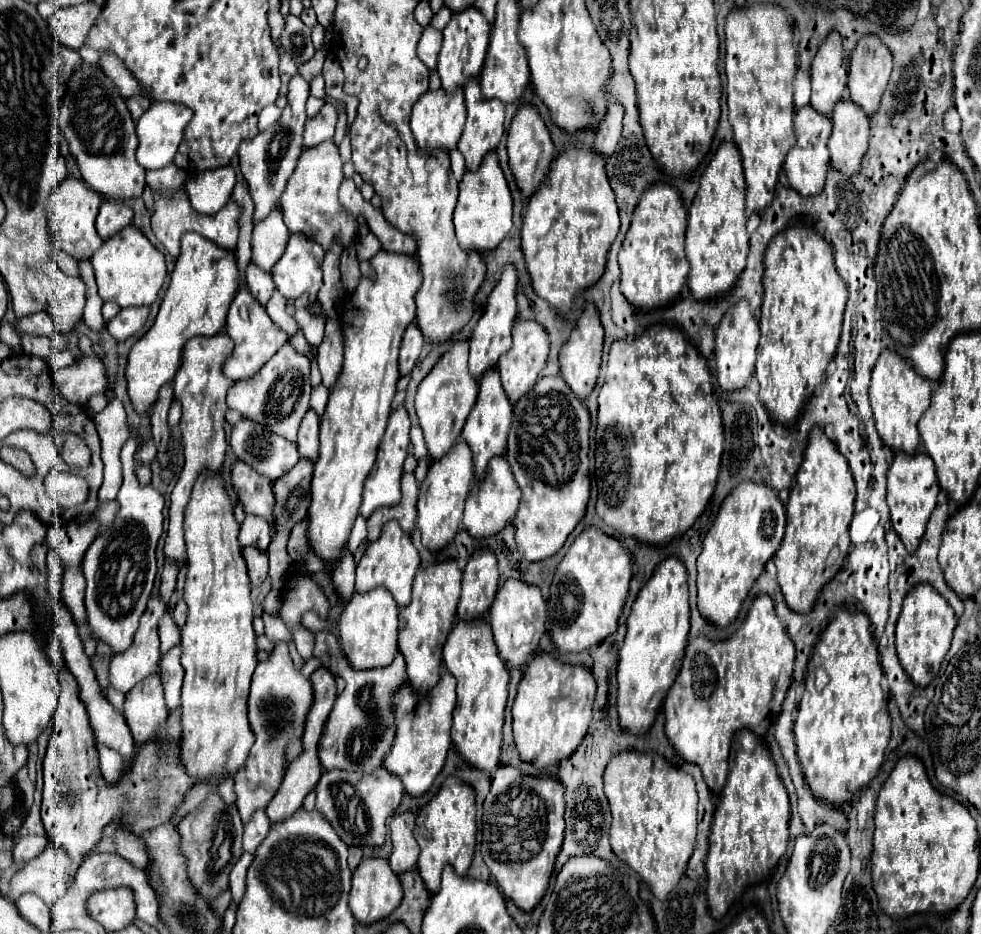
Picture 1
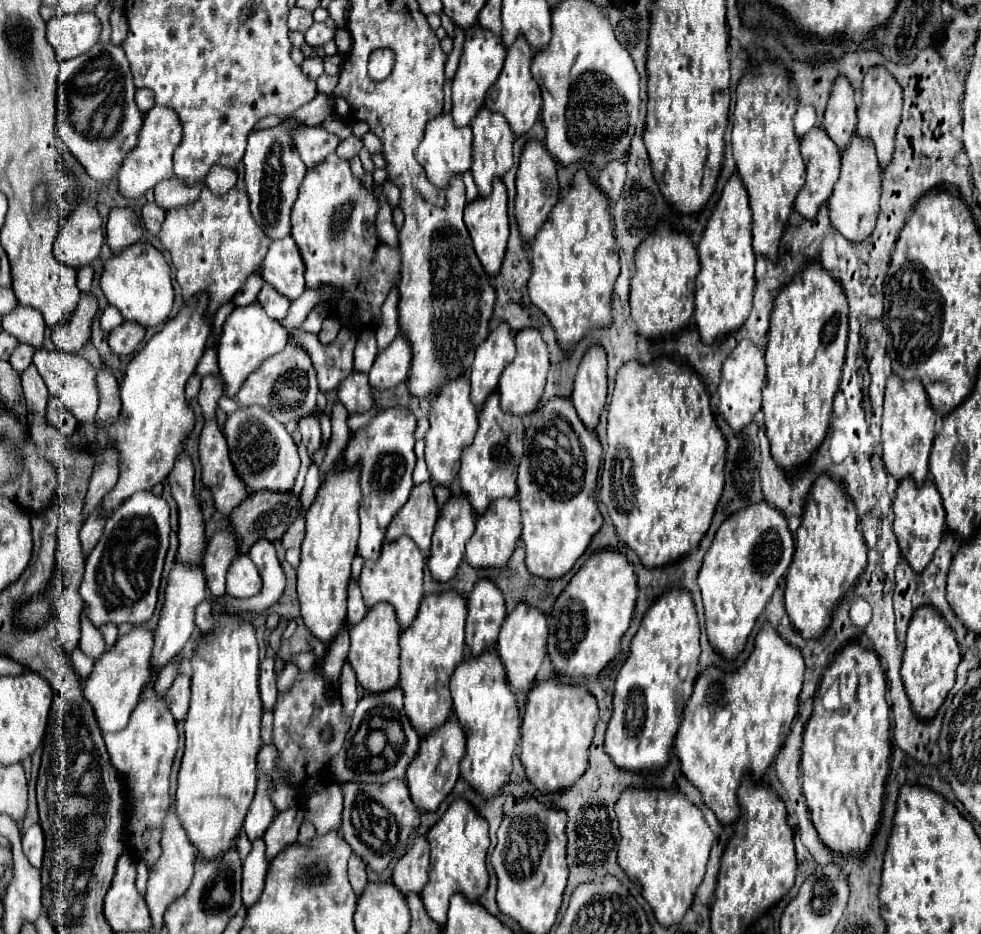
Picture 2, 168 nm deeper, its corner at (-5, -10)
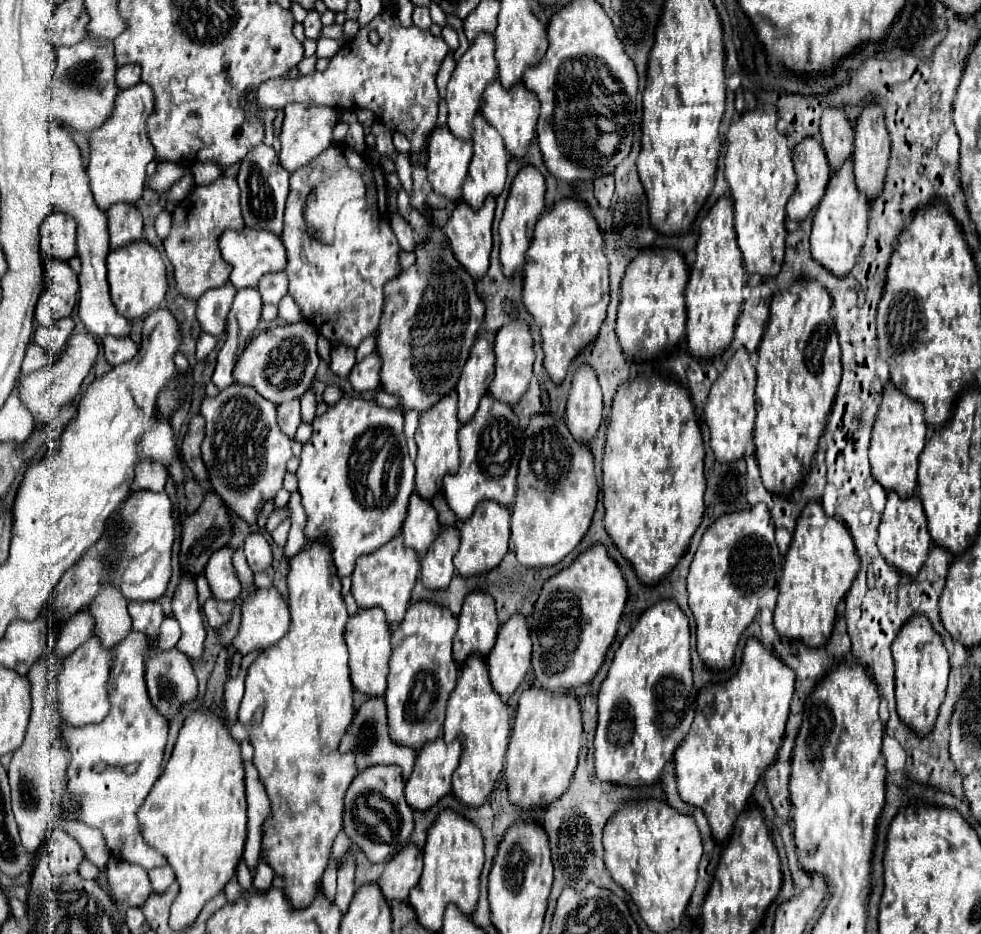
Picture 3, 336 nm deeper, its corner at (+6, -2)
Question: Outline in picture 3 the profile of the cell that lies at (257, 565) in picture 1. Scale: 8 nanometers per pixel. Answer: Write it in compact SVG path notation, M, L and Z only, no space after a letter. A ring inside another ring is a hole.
M222 547L210 557L210 561L204 569L204 575L210 583L214 597L222 599L222 601L232 601L240 593L238 573L232 565L232 557L234 557L234 549Z

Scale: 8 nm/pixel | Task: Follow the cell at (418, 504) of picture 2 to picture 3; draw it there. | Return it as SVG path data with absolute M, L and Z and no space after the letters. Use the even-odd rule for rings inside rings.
M414 491L410 497L410 503L408 503L406 519L400 529L404 545L412 547L414 551L424 555L428 551L430 543L438 537L438 531L440 531L438 515L434 519L434 509L430 507L430 501L424 501ZM434 525L436 525L436 531L434 531Z

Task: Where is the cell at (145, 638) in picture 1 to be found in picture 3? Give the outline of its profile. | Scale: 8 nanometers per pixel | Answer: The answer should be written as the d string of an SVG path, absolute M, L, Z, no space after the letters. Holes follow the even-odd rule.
M92 637L84 645L80 645L60 667L56 677L56 691L58 691L58 709L60 717L72 727L86 727L92 723L102 721L110 711L108 699L108 683L110 671L114 667L116 653L100 643L98 637Z

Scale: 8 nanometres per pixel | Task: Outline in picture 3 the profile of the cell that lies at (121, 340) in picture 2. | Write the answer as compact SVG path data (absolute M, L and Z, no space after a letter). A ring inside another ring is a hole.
M104 337L102 339L104 357L110 365L120 365L138 353L138 345L130 337Z

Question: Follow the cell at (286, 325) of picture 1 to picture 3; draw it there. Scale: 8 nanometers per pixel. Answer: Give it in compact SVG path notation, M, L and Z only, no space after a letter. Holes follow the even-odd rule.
M308 389L302 397L302 419L306 423L310 423L314 417L316 417L316 391L314 389Z

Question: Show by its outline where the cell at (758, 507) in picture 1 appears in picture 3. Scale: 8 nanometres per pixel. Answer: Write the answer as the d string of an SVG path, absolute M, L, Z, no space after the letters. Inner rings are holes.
M764 503L718 517L702 535L688 573L688 603L696 621L696 649L710 669L728 669L734 649L758 611L758 599L772 587L782 567L774 525Z

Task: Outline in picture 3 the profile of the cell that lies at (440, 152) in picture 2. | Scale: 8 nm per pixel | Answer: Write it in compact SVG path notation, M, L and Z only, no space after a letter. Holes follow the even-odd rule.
M446 125L434 127L426 147L426 171L432 189L448 199L460 197L462 179L472 159L472 141L454 137Z

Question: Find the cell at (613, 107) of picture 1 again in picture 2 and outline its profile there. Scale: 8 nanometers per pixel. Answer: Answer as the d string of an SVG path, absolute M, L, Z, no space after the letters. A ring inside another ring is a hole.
M611 161L605 169L599 171L599 187L611 203L619 199L623 185L625 185L625 163L623 161Z

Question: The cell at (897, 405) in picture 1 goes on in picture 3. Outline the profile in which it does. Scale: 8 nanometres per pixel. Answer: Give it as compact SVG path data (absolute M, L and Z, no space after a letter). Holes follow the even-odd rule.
M892 381L884 385L882 403L876 415L876 423L872 429L870 441L870 465L874 479L886 489L896 491L902 499L908 499L916 491L916 469L918 457L926 443L928 425L924 421L924 407L922 403L904 395Z

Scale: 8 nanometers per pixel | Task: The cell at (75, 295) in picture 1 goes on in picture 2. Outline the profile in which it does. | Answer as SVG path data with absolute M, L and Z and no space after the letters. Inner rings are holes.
M81 293L79 307L53 331L53 341L63 353L79 353L91 337L91 323L97 313L97 301L91 293Z

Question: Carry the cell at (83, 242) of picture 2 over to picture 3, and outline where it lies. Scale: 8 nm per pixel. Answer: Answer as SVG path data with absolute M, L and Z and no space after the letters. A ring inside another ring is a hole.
M54 213L42 223L42 255L70 261L76 255L76 223L68 215Z

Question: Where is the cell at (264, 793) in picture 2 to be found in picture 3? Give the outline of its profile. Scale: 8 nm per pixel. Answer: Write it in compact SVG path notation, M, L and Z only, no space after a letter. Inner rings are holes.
M240 859L240 863L238 863L236 877L238 877L238 883L240 883L242 889L250 889L250 887L252 887L252 871L250 871L250 867L246 865L244 859Z

